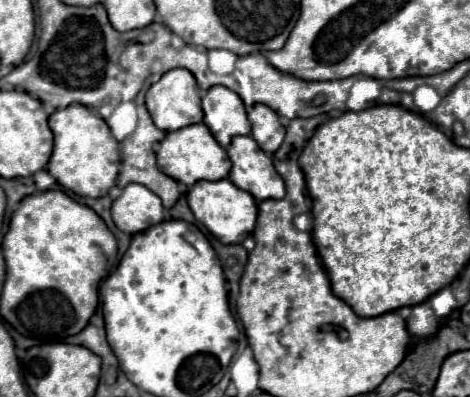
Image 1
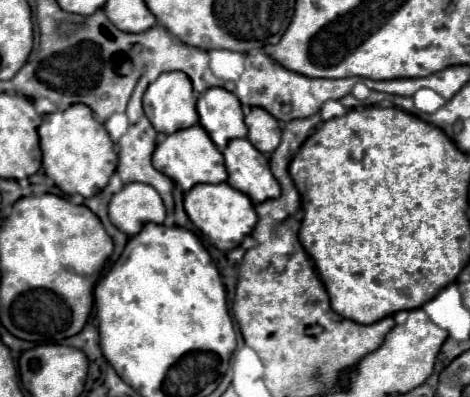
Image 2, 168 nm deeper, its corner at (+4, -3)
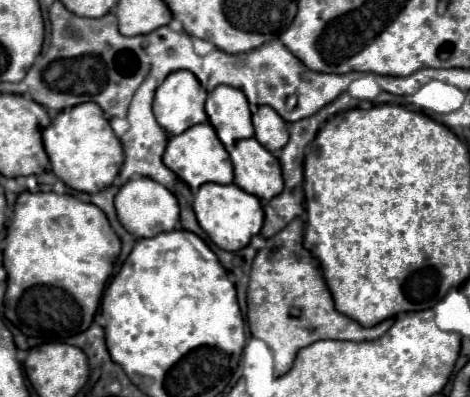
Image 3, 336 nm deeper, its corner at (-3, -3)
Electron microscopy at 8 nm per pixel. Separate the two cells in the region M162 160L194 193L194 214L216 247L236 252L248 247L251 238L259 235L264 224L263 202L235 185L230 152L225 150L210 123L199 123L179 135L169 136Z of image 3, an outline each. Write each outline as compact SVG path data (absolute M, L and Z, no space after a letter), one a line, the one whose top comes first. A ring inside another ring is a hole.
M208 122L193 125L179 135L169 136L162 160L164 165L175 173L179 180L185 182L193 193L198 192L198 189L206 183L234 182L230 152L225 150L223 142L216 136L215 129L212 129L212 125Z
M234 182L228 184L206 183L194 193L194 214L211 242L224 251L236 252L248 247L251 238L259 235L264 224L262 200L243 192Z

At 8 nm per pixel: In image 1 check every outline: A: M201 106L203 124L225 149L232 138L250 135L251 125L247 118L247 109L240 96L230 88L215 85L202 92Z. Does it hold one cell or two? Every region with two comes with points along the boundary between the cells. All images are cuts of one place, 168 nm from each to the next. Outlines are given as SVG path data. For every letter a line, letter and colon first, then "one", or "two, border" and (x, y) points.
A: one

